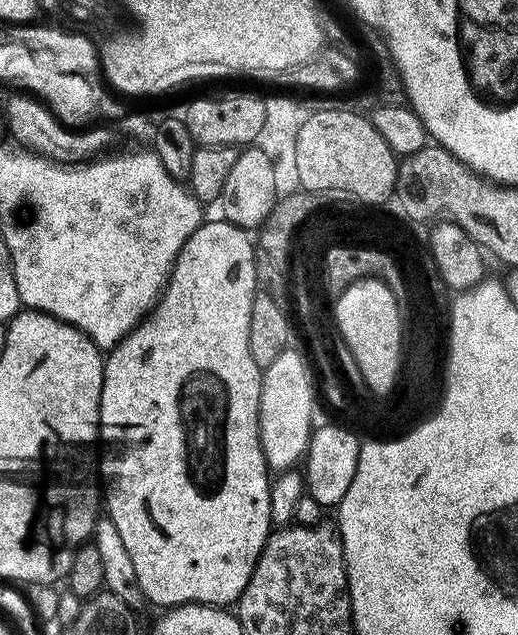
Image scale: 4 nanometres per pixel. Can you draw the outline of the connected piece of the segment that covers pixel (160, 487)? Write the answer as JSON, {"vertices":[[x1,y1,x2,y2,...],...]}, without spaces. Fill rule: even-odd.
{"vertices":[[202,222,201,227,189,238,185,248,179,253,169,286,165,288,155,310,149,318,130,333,119,346,112,348,105,359,105,384,102,391,100,438,105,441,105,475,109,478,107,491,107,515,113,518,113,527,129,554,129,563,137,574,137,587,161,609,174,607,220,607,229,609,240,604,245,590,253,580,255,569,261,560,265,546,274,530,272,509,271,470,265,460,261,445,260,397,263,368,251,357,251,313,253,302,259,293,257,287,257,259,259,251,250,232,236,227,234,223],[229,455,229,471,221,467]]}

